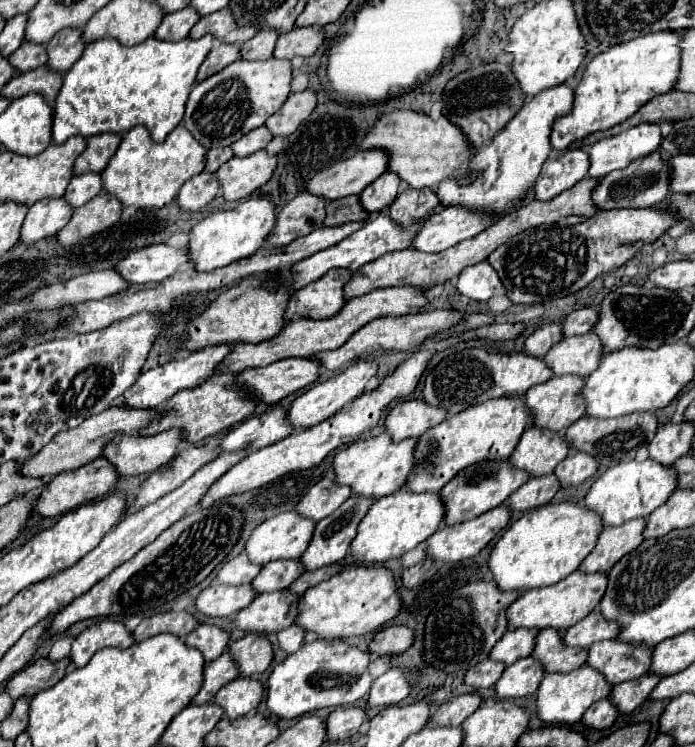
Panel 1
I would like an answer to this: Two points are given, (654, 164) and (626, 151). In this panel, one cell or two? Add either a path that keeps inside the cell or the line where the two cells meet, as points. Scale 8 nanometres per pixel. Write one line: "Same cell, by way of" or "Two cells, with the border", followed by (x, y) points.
Two cells, with the border (600, 179), (616, 170), (623, 170), (638, 158), (648, 157), (648, 154), (652, 154), (652, 152), (661, 148)

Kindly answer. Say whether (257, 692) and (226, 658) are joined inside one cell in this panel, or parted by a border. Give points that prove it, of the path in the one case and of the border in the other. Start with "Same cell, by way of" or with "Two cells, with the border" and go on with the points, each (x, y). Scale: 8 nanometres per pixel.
Two cells, with the border (213, 701), (216, 694), (225, 685), (228, 685), (232, 680), (240, 676)

